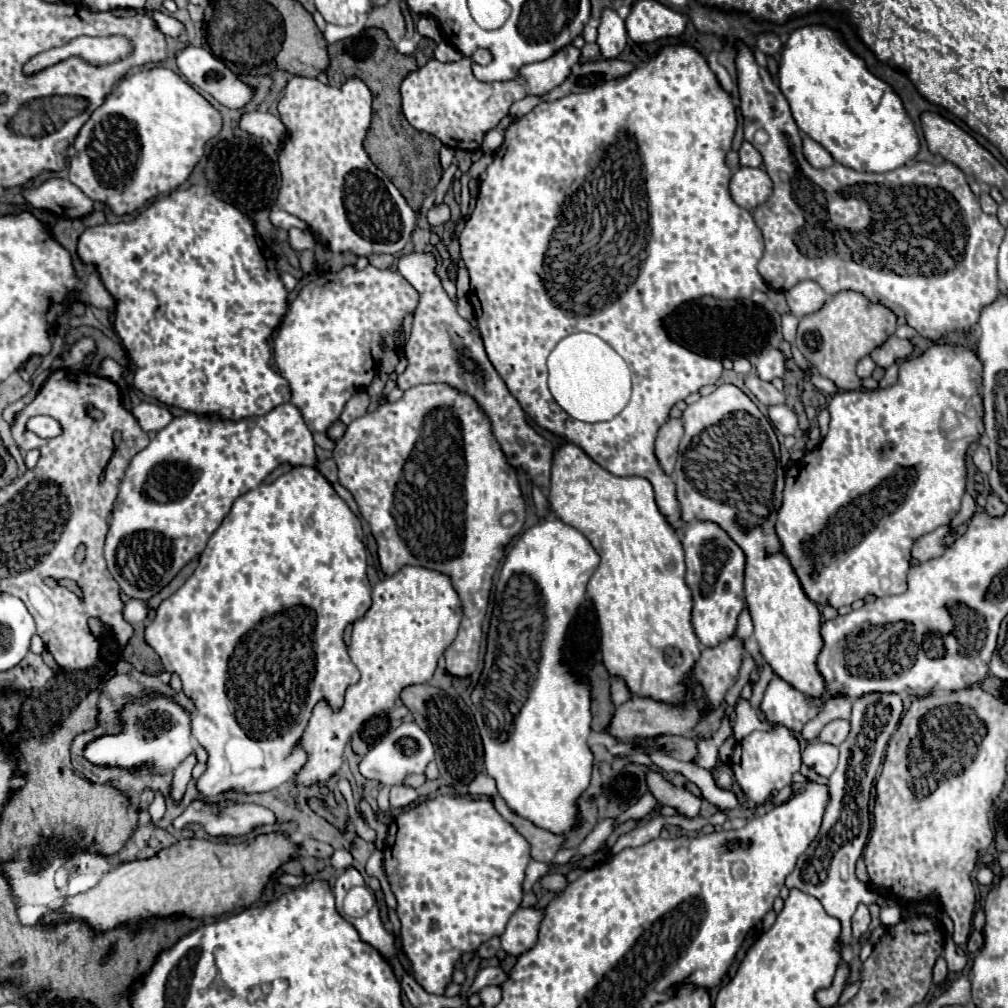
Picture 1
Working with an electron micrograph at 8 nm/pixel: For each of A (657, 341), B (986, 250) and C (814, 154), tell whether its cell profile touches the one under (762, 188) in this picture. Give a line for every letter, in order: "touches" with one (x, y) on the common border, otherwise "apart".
A: touches (733, 199)
B: touches (771, 189)
C: apart

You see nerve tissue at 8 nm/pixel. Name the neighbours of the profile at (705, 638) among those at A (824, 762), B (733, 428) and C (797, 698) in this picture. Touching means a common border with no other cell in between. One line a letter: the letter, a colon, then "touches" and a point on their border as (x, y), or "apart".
A: apart
B: touches (736, 543)
C: apart

